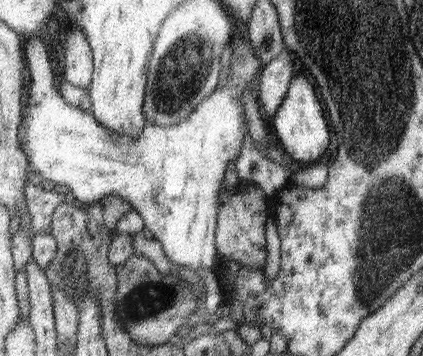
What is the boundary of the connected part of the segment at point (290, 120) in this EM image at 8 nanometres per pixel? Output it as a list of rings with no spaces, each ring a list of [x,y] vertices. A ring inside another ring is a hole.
[[[297,74],[291,81],[286,102],[282,104],[269,125],[281,142],[285,154],[295,162],[307,167],[320,163],[319,157],[323,157],[323,153],[329,149],[331,131],[327,123],[329,123],[328,113],[323,108],[315,85],[307,77]]]

